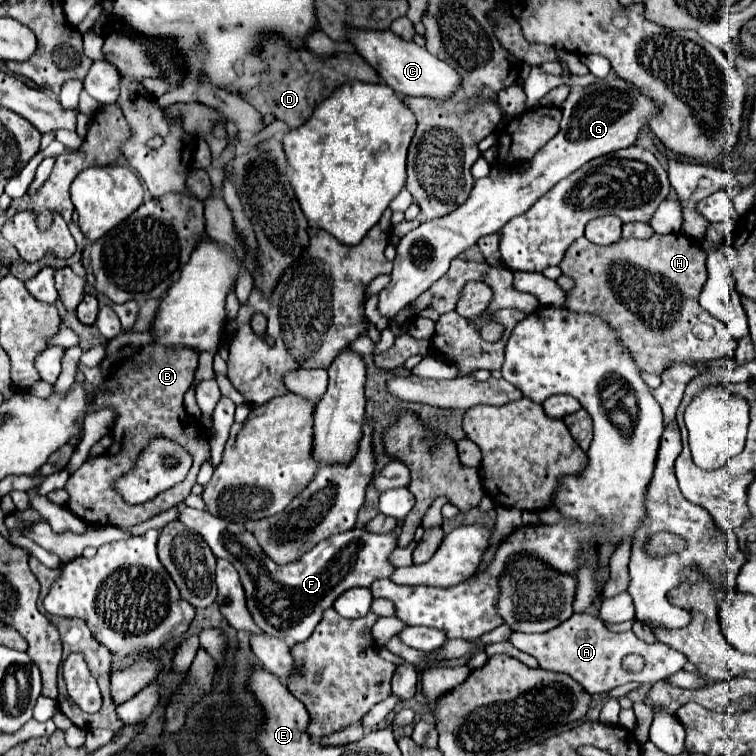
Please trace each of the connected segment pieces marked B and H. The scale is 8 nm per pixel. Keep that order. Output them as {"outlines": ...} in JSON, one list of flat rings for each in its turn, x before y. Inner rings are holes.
{"outlines":[[[150,344,138,350,136,356,124,360,124,364,118,366,118,370,104,384,100,396,96,398,96,410,112,408,116,414,112,424,112,446,104,454,86,460,68,478,64,486,64,490,70,496,68,508,86,524,90,526,110,524,110,526,130,528,180,504,190,494,190,488,196,482,200,466,210,458,210,444,208,444,208,438,202,436,200,420,190,418,182,402,184,392,194,382,196,366,198,366,198,352,194,350,176,350,176,348,166,348,159,344],[152,436,166,436,170,440,176,440,184,448,188,448,188,452,194,458,194,466,190,468,184,482,160,494,156,500,146,502,142,506,128,506,112,490,112,484,116,478,120,478,124,472,132,468,140,450,150,442]],[[654,234,650,240,618,240,610,246,598,246,586,238,578,238,566,252,560,268,576,280,576,288,568,292,568,308,572,312,590,312,602,316,610,328,618,332,618,342,634,356,638,368,660,374,670,360,706,362,712,358,730,356,736,350,736,340,726,332,722,320,700,308,698,296,706,282,706,256,684,234]]]}

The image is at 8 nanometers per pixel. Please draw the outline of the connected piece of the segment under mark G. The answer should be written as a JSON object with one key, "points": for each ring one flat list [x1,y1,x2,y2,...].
{"points":[[614,78,612,82,598,80,592,86,574,86,566,102,562,104,562,122,560,132,538,150,538,154,528,162,526,172,518,172,516,168,502,168,494,164,486,178,476,180,468,200,448,216,422,222,416,230,408,232,398,248,394,258,394,272,390,284,380,292,378,310,386,318,394,318,404,306,414,302,426,288,430,288,440,276,448,272,450,262,472,248,482,236,498,232,506,220,528,212,534,202,544,196,558,180,576,172,582,164,616,152,620,148,628,148,634,144,640,128,658,112,656,104,640,94,630,82]]}

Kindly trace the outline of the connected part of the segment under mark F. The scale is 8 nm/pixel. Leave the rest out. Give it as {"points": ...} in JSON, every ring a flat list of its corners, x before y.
{"points":[[180,506,180,522,188,530,198,532,216,558,224,558,234,564,246,590,246,606,254,622,264,634,282,638,286,644,306,640,314,632,324,610,332,608,334,600,344,590,354,586,370,586,374,580,390,578,394,572,388,564,390,552,398,546,398,538,394,534,372,534,364,528,354,528,326,538,298,560,278,566,262,552,260,544,254,540,254,534,238,522,222,520,210,512,188,506]]}

